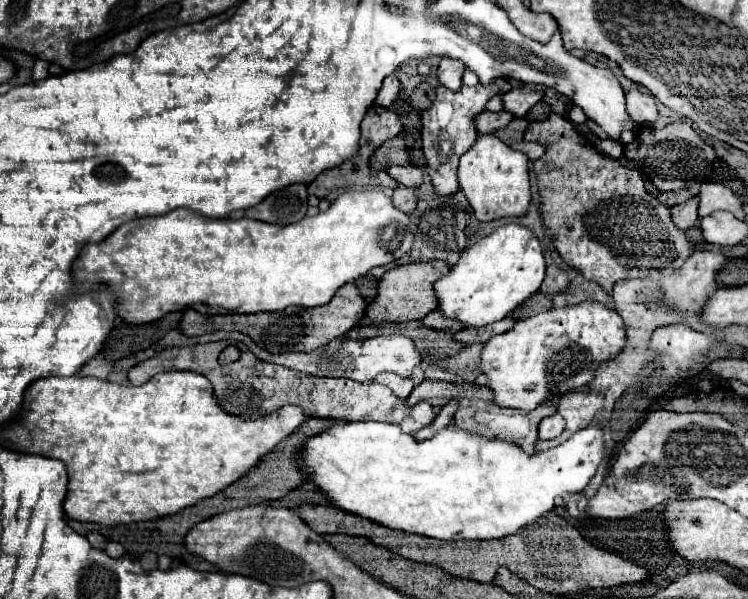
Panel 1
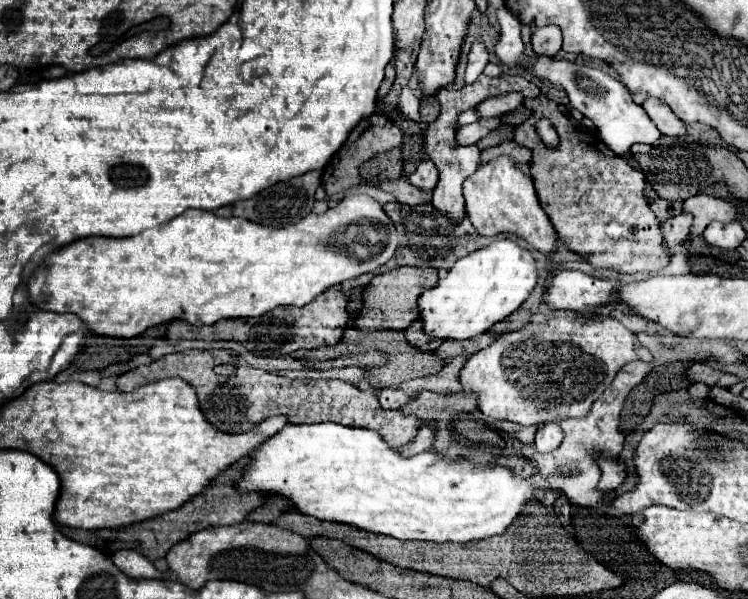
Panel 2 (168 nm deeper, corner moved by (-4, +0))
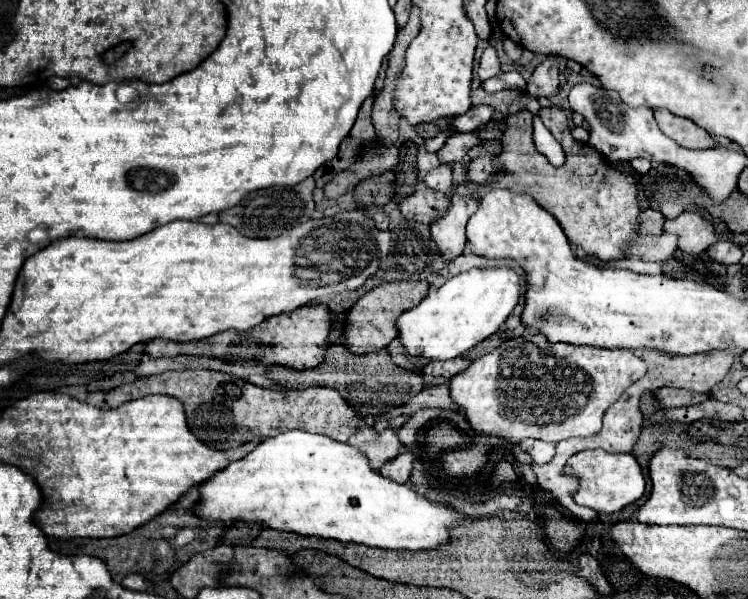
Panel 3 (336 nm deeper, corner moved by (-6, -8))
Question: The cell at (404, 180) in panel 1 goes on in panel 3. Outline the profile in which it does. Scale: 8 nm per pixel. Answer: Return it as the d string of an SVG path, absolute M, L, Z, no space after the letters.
M440 165L436 169L432 169L428 175L426 175L426 187L430 189L436 189L436 191L448 191L452 187L452 167L450 165Z

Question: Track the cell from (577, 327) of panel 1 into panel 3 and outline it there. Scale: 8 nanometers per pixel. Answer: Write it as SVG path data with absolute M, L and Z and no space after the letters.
M542 335L528 339L508 339L492 353L478 357L464 373L450 379L450 397L466 413L470 427L480 435L496 435L512 443L524 439L546 439L558 443L570 437L588 437L602 429L602 417L620 395L646 373L646 363L628 349L600 349L578 347L568 343L548 343Z

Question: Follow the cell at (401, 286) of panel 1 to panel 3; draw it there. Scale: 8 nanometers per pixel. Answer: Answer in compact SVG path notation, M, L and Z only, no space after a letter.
M394 281L394 283L382 283L378 287L374 287L372 291L368 291L366 295L362 295L352 309L348 311L346 317L346 327L344 327L344 337L346 337L346 347L352 353L364 355L364 353L372 353L374 349L384 349L392 339L398 337L396 331L396 319L416 307L428 293L428 283L424 281Z

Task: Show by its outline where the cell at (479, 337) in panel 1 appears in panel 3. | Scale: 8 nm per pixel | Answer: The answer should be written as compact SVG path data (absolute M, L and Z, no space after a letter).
M458 357L458 359L448 359L448 361L430 361L424 369L422 369L422 375L424 375L424 383L428 387L432 385L442 385L446 381L452 379L452 375L458 375L462 371L466 371L470 365L470 361Z

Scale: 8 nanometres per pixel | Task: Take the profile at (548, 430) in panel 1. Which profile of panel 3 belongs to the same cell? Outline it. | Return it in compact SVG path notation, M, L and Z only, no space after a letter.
M528 439L520 443L520 449L532 457L534 463L548 463L554 457L554 443L548 441L538 441L538 439Z

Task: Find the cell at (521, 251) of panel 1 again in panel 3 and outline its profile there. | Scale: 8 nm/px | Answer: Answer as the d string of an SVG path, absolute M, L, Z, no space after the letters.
M508 267L470 269L430 293L410 311L404 311L398 321L398 339L412 357L426 357L430 361L446 361L460 357L476 343L484 341L506 321L520 299L520 275Z

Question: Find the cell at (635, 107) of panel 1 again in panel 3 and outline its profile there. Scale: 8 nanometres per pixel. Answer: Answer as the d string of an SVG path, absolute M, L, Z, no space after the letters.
M666 109L654 111L654 117L656 117L658 127L670 139L674 139L678 145L682 145L686 149L712 149L718 145L714 141L714 137L708 135L706 129L702 129L700 125L696 125L694 121L690 121L686 117L676 117Z

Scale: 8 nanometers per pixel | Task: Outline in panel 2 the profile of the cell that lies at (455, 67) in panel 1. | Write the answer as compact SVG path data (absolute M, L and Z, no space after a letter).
M474 43L472 49L470 49L470 55L468 55L468 63L466 63L466 73L464 73L464 81L466 85L468 83L474 83L478 79L478 75L484 71L486 63L490 61L490 55L486 51L486 47L482 43Z

